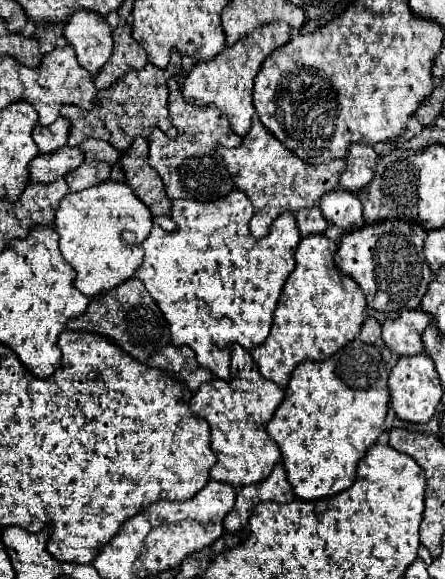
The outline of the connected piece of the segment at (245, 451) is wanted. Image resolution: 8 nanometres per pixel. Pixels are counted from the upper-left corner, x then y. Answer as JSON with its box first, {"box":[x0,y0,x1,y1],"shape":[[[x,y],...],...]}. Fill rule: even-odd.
{"box":[190,344,284,488],"shape":[[[234,344],[230,380],[226,382],[212,378],[212,382],[204,382],[190,400],[190,410],[206,418],[212,430],[210,446],[218,458],[216,466],[210,470],[214,480],[242,488],[264,480],[272,472],[274,464],[280,460],[280,450],[278,444],[266,434],[266,422],[272,418],[282,398],[284,390],[278,384],[262,378],[248,350]]]}

